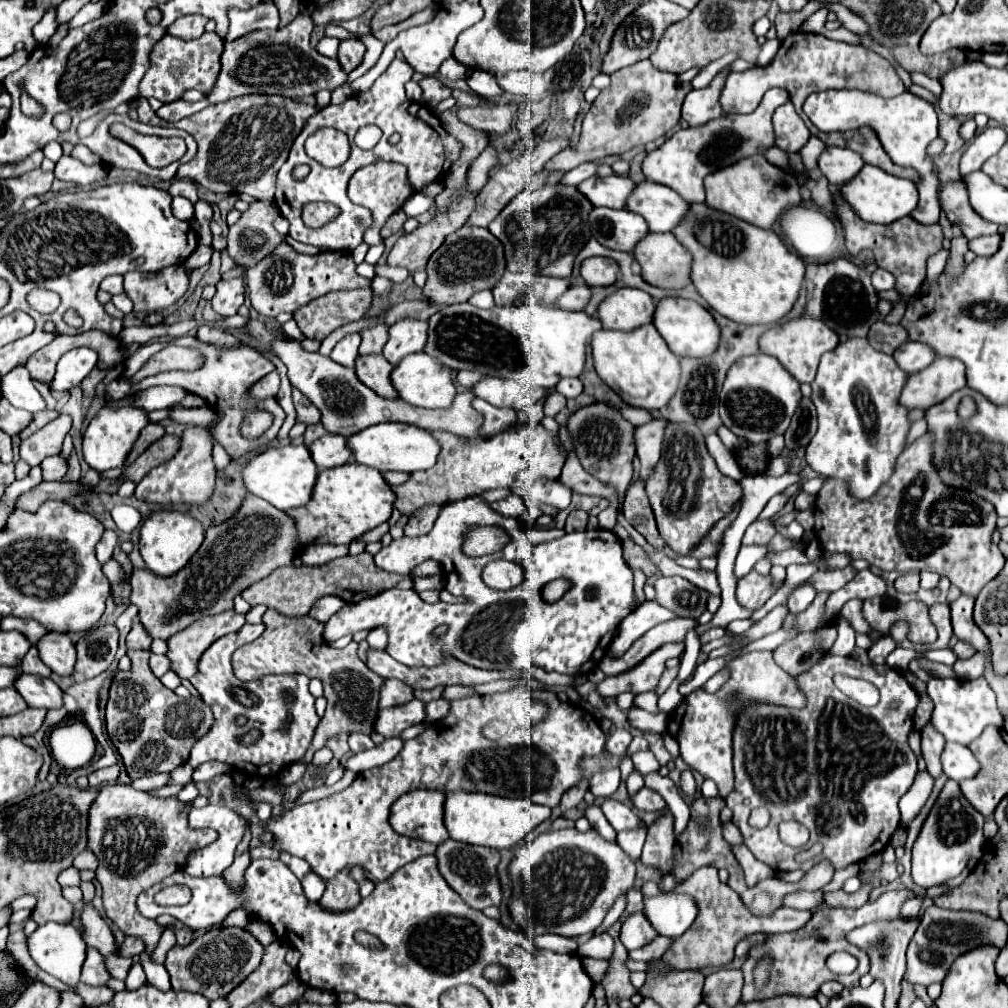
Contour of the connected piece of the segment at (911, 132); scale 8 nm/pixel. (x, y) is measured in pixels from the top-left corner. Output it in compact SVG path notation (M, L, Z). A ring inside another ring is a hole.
M837 91L837 101L839 101L839 109L847 109L847 129L871 127L873 131L877 131L877 137L893 163L903 167L913 167L923 175L923 181L919 183L919 205L911 211L911 217L923 225L937 223L939 221L937 169L931 157L927 157L925 153L927 145L937 137L935 109L927 101L915 97L909 91L893 99L883 99L879 95L861 93L861 91Z

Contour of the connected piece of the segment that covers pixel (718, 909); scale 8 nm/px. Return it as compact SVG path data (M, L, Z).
M715 867L697 869L689 879L685 879L673 891L695 897L697 911L699 911L693 925L681 937L677 937L663 955L663 963L669 965L669 967L677 967L677 969L723 967L723 965L733 961L733 949L745 935L759 933L759 931L769 933L769 935L785 933L785 931L797 931L813 915L811 911L799 911L799 909L791 909L791 907L781 907L771 917L755 917L741 903L739 895L733 889L729 889L725 883L719 881Z

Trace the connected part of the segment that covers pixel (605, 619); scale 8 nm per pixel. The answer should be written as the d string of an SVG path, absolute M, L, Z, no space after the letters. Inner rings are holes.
M467 497L461 501L447 503L433 525L433 531L429 531L427 535L421 535L421 537L393 539L391 545L383 547L375 555L375 563L377 563L377 567L383 567L385 571L409 573L419 563L423 563L427 559L435 559L437 563L441 563L443 575L445 575L445 563L453 563L451 571L447 573L449 575L447 591L451 595L463 595L469 601L467 603L443 603L443 601L425 603L413 590L389 589L371 597L371 599L363 599L357 605L345 603L345 607L329 623L325 623L327 643L331 643L347 633L357 633L361 629L373 629L377 625L383 625L389 635L387 653L403 665L435 667L435 665L441 665L445 657L451 657L451 659L457 659L457 661L467 663L477 669L495 669L495 671L503 671L503 669L523 669L523 671L529 669L531 671L533 667L541 667L545 671L557 671L557 673L565 673L565 675L577 675L577 673L581 673L583 667L585 667L585 671L589 671L605 655L607 645L615 637L619 623L637 607L635 591L633 591L633 573L627 567L627 563L623 561L621 541L611 531L597 529L597 531L567 533L561 539L541 543L541 545L532 545L526 539L525 532L516 519L501 517L499 513L491 511L481 497ZM471 527L499 527L509 535L509 545L497 553L487 555L487 557L465 557L461 547L465 541L465 531L469 531ZM493 561L509 561L509 563L521 565L523 567L523 581L519 585L511 587L511 591L489 589L487 583L483 583L483 571L481 579L481 569L485 569L485 565L493 563ZM553 579L567 579L571 583L571 587L559 601L547 603L541 597L541 589L545 583L549 583ZM445 623L449 629L441 637L433 635L433 631Z

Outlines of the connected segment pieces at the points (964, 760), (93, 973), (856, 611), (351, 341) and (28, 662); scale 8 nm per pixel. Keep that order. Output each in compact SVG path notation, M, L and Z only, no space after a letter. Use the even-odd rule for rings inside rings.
M947 743L943 753L941 753L941 765L943 771L949 779L961 781L961 779L969 779L977 773L977 759L973 757L973 753L969 751L969 747L961 745L961 743Z
M87 949L87 957L83 963L83 971L81 971L81 981L87 985L93 985L93 987L101 987L109 981L109 973L105 971L101 953Z
M851 599L845 603L843 611L841 611L841 617L849 621L849 625L857 631L857 633L863 633L863 635L869 635L873 639L873 643L879 641L879 633L875 633L875 629L865 621L863 617L863 601L859 599Z
M351 333L351 335L345 335L333 349L331 353L331 359L339 365L345 365L345 367L353 367L355 365L355 359L357 359L357 349L359 349L359 343L361 343L361 337L359 333Z
M31 647L27 651L27 655L23 657L21 661L21 671L23 673L33 673L33 675L39 675L39 677L49 677L53 671L39 659L39 653L35 647Z

